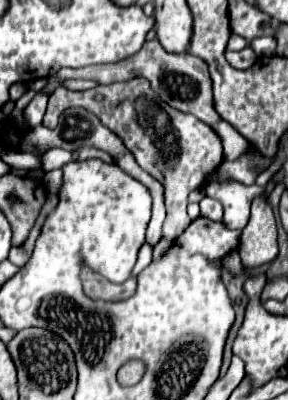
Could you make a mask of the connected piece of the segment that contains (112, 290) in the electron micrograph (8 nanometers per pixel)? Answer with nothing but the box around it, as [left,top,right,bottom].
[82,268,136,300]

